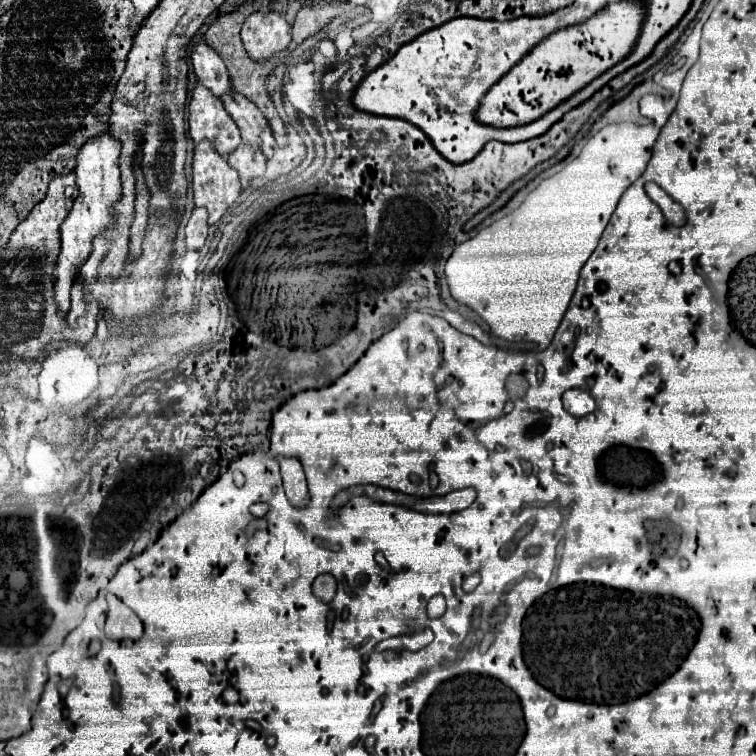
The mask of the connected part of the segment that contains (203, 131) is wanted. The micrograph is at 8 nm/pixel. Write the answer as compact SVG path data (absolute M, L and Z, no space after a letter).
M197 86L189 104L189 134L195 144L207 140L221 156L229 156L239 144L239 128L227 114L223 102L207 88Z

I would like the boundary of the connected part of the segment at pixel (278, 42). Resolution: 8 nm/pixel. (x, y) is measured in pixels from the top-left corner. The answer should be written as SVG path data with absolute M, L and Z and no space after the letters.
M255 12L245 20L241 28L241 40L251 60L265 62L289 46L291 28L285 18L275 12Z

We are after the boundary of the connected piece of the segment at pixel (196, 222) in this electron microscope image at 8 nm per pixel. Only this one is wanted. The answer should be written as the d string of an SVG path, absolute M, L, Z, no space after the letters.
M195 208L187 226L185 226L185 242L187 248L191 250L199 250L203 248L205 240L207 240L207 232L209 232L209 224L207 224L207 210L205 208Z

